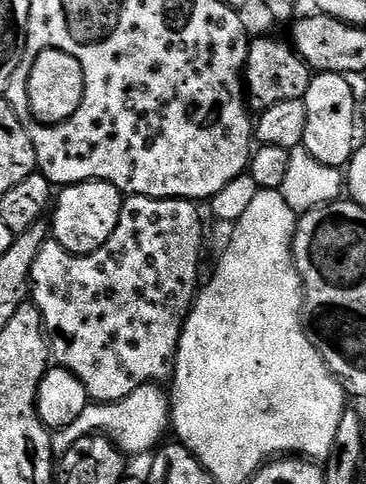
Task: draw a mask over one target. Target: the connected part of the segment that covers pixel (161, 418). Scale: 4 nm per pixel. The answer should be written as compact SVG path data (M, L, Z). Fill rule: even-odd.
M148 382L142 387L137 387L119 403L94 403L86 407L84 413L80 413L80 417L72 421L72 425L53 432L52 438L55 452L64 453L86 435L101 433L113 439L118 450L127 456L142 455L145 451L153 452L163 442L162 434L169 432L171 427L169 394L165 390L162 392L153 382Z

